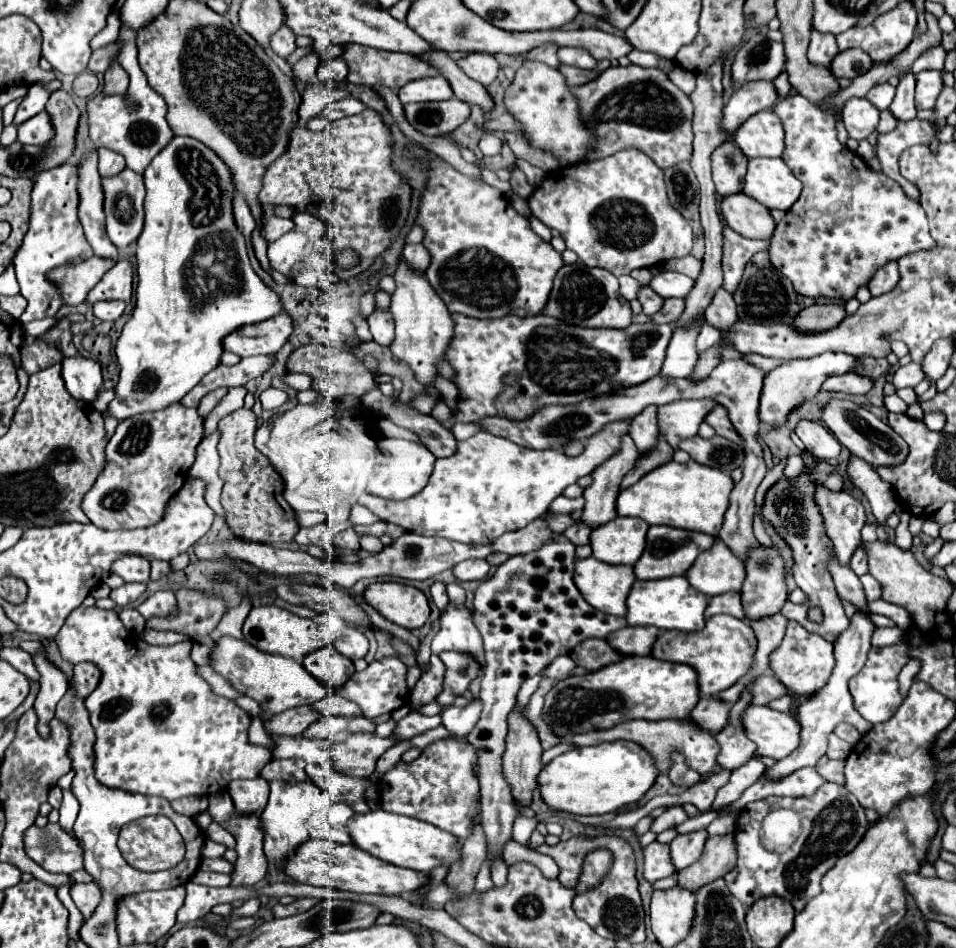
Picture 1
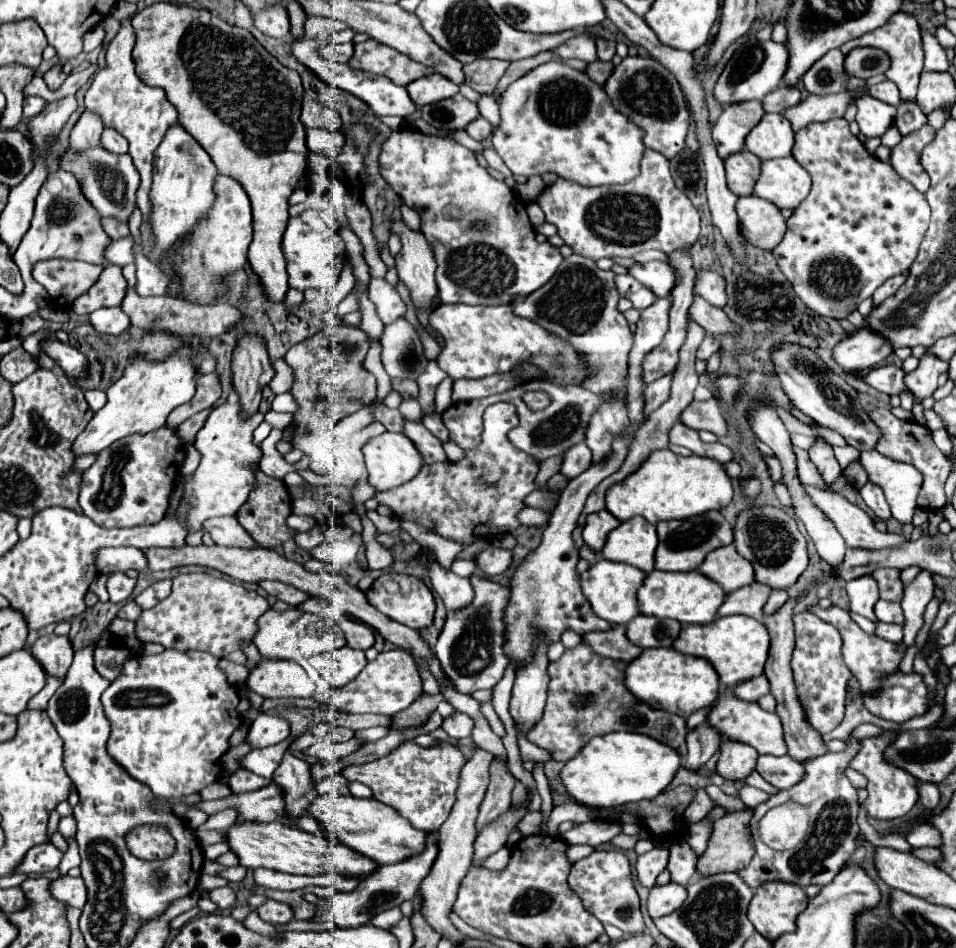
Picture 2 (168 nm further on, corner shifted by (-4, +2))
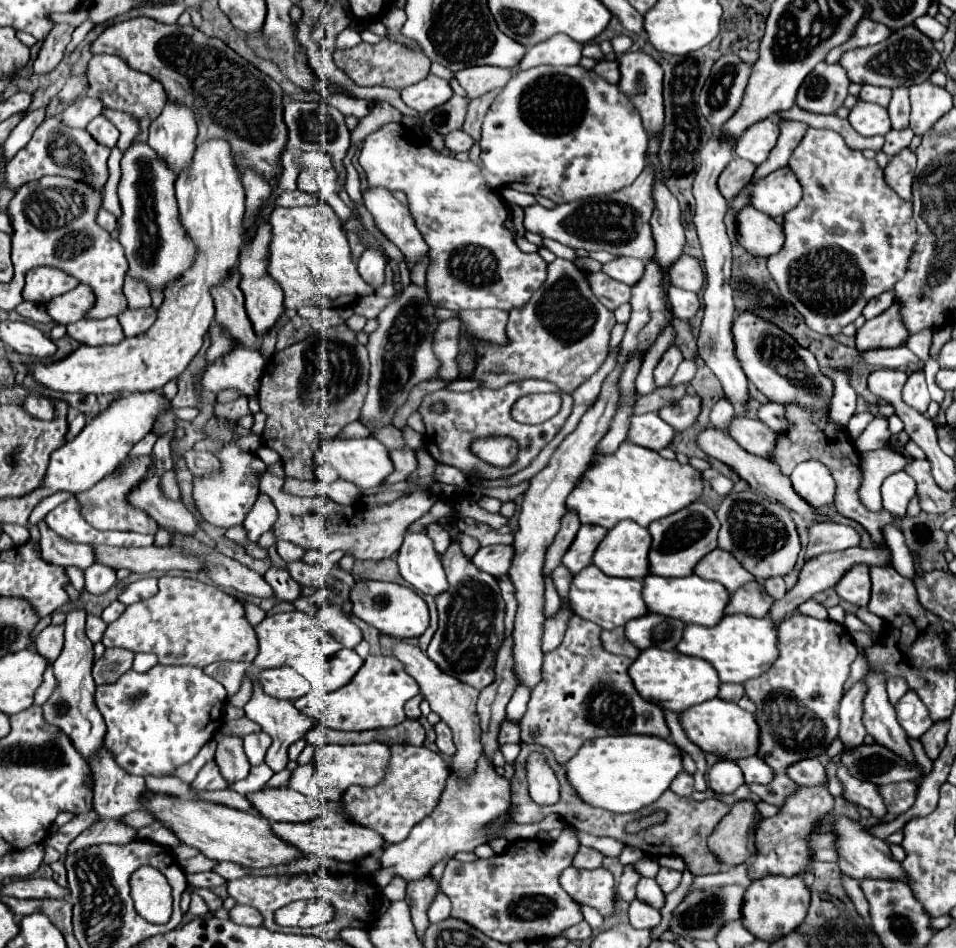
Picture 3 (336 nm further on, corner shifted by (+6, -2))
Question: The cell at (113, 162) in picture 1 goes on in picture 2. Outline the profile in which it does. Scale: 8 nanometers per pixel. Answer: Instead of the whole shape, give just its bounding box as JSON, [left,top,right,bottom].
[102,129,128,153]

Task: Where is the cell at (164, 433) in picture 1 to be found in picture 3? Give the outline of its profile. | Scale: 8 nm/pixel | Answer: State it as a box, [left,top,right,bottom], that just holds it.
[78,457,158,535]

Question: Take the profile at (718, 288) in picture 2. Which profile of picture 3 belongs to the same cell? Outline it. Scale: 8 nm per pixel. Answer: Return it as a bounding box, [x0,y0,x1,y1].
[668,253,704,293]

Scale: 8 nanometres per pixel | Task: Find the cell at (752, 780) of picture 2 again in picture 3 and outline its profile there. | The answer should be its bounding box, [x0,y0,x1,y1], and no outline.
[748,773,798,805]

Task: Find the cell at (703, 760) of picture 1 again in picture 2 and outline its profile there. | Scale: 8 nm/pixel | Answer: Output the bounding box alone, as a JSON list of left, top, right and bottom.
[518,733,552,761]

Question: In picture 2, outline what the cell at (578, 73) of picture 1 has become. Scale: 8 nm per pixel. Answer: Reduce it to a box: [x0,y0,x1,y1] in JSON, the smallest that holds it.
[584,61,614,85]

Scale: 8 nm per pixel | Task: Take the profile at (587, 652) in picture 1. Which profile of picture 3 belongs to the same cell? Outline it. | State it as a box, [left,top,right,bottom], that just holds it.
[602,627,640,659]

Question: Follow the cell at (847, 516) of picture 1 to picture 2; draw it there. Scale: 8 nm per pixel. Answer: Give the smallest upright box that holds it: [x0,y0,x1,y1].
[794,447,832,491]

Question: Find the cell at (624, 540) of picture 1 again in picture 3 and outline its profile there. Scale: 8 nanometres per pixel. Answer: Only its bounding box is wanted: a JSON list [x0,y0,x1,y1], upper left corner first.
[594,521,652,579]

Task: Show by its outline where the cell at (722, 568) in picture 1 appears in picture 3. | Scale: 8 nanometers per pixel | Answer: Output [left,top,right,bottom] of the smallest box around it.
[696,549,754,593]

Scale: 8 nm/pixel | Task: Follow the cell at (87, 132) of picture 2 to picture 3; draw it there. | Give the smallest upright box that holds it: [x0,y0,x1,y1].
[62,97,102,129]

